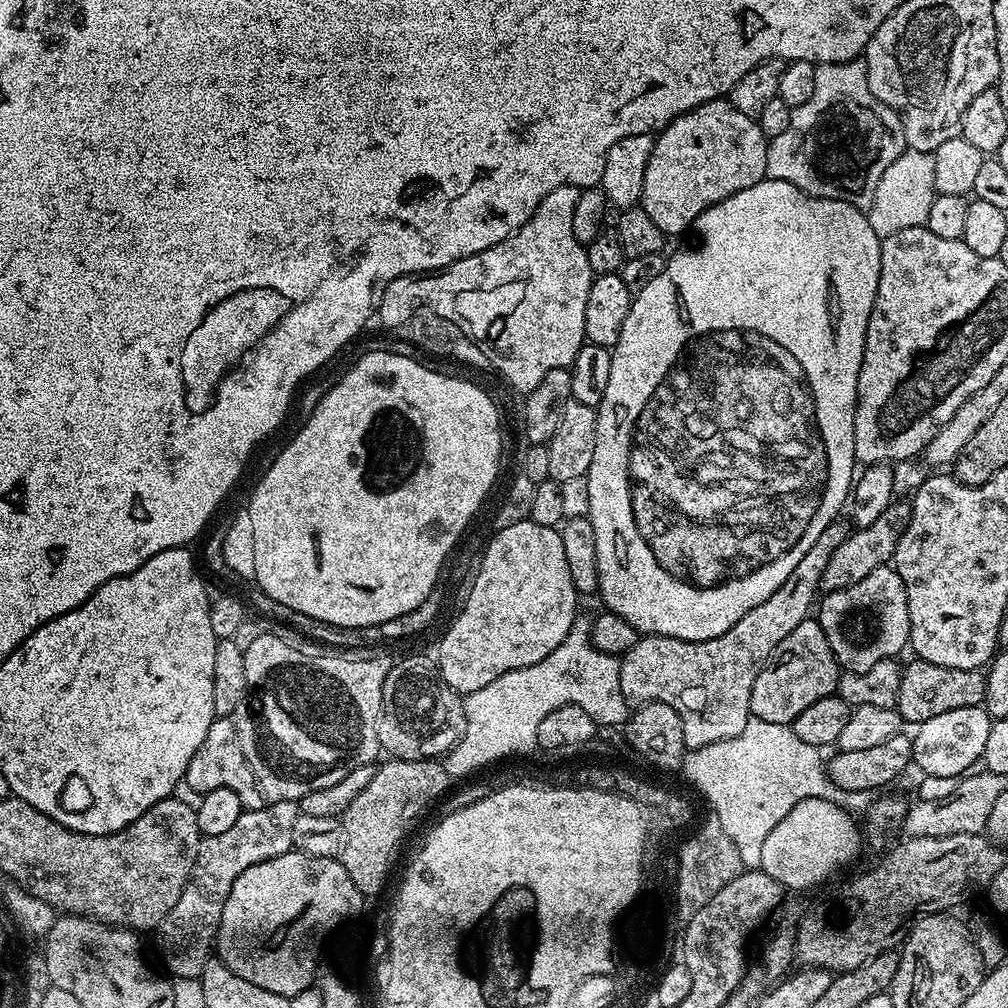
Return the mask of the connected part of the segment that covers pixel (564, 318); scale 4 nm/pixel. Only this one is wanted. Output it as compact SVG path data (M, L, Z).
M563 184L557 188L551 188L547 194L540 200L540 205L533 210L525 219L519 228L513 231L512 235L507 236L505 240L498 244L492 245L491 248L476 252L473 256L463 256L461 260L456 260L448 268L439 269L431 274L409 274L407 276L399 276L397 280L391 280L389 284L385 284L378 296L378 316L380 312L380 320L388 328L396 328L399 324L404 324L419 308L429 308L436 316L441 316L444 320L460 319L466 327L469 328L471 339L477 345L486 347L492 351L492 360L496 363L498 371L504 375L504 380L519 394L526 394L530 390L534 390L534 386L538 386L538 382L542 382L545 374L550 374L550 370L555 368L568 368L574 361L578 350L586 342L584 327L586 326L586 298L590 298L590 286L594 279L594 273L585 245L581 244L574 234L574 210L578 205L581 189L574 184Z

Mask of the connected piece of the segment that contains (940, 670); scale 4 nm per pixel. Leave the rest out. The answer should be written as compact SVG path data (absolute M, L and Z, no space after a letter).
M919 658L913 661L913 664L905 663L902 668L902 682L895 706L901 721L908 723L909 720L912 726L918 726L930 718L938 718L938 714L963 708L978 708L984 704L988 681L983 671L974 668L958 670L946 666L934 666Z

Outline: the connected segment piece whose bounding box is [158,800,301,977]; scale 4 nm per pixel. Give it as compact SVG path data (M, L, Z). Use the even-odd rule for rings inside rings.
M294 800L265 804L263 808L245 810L230 830L201 839L192 878L182 890L182 898L174 902L174 910L166 914L158 929L160 956L173 977L199 977L204 963L213 955L216 933L220 931L222 906L226 906L226 898L234 882L238 882L238 874L242 874L242 870L250 870L250 866L258 862L293 851L294 818L300 814L299 803Z

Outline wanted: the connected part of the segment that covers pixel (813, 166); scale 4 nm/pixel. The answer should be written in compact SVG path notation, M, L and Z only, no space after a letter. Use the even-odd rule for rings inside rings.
M863 59L819 65L810 102L791 109L786 130L768 141L768 176L790 182L812 196L845 200L867 210L882 170L901 154L899 132L896 113L870 90Z

